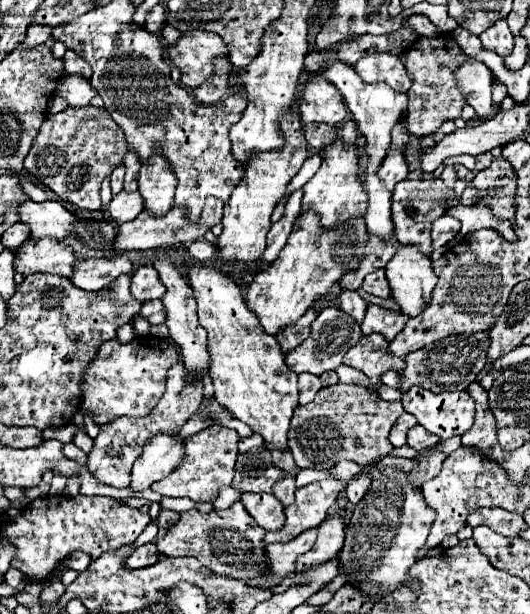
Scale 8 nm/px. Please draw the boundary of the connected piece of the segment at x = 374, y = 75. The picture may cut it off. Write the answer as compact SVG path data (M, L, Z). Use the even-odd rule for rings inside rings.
M390 53L366 55L356 63L354 69L366 83L382 81L400 93L406 93L412 85L412 77L408 75L402 61Z

